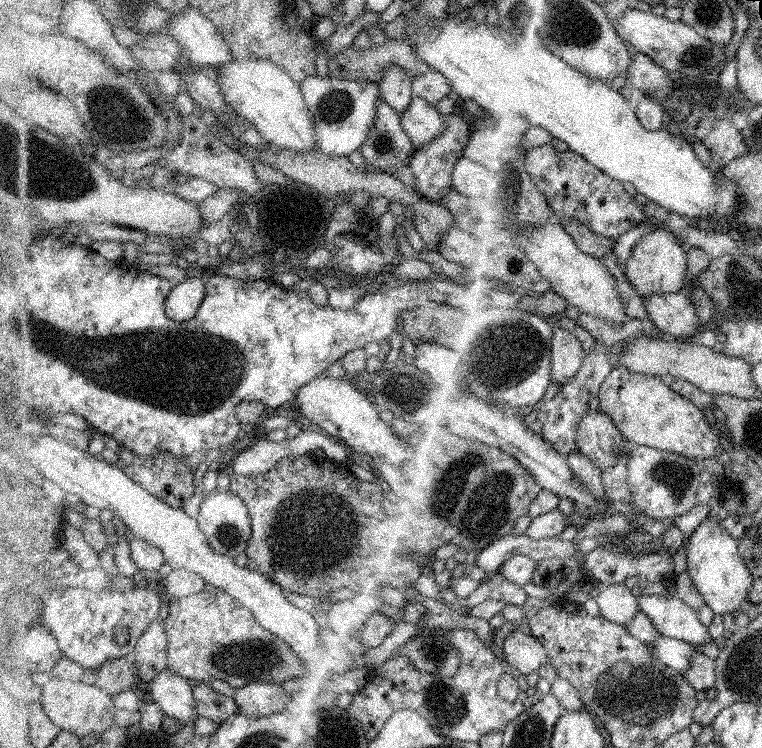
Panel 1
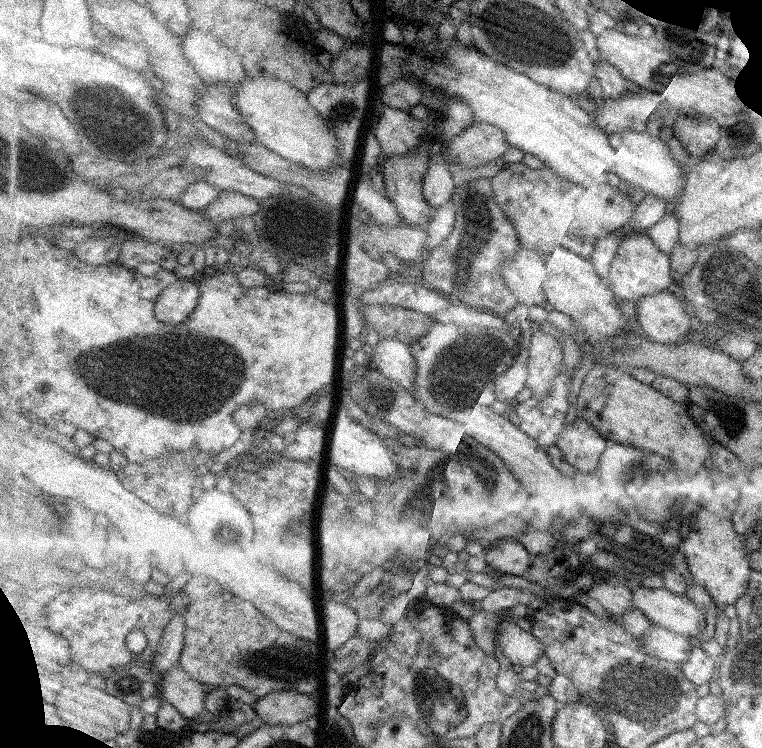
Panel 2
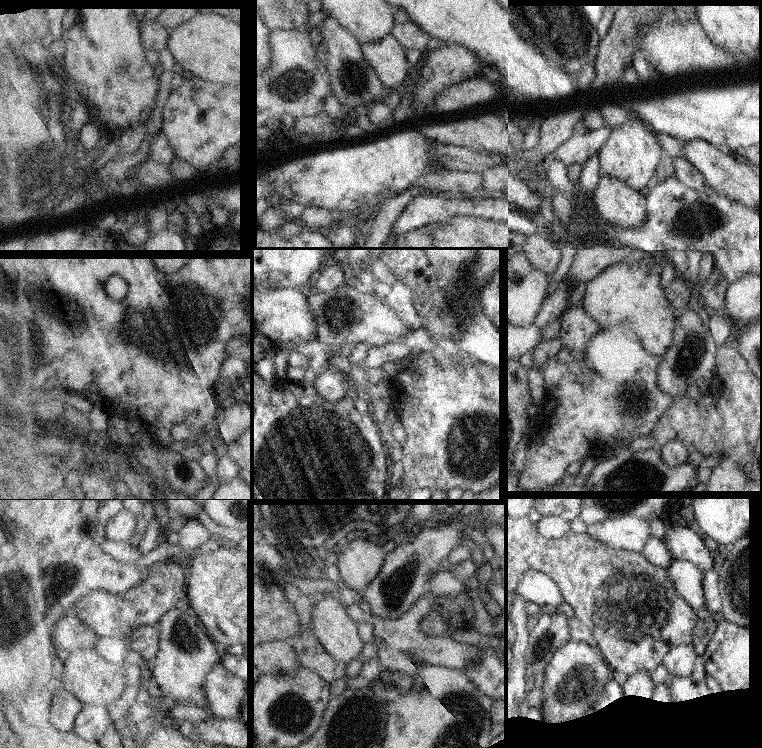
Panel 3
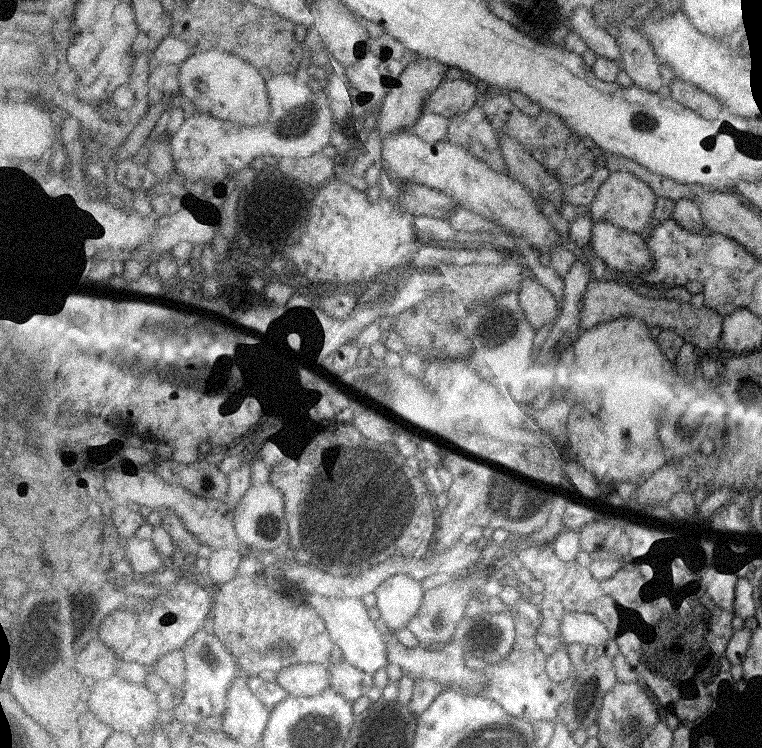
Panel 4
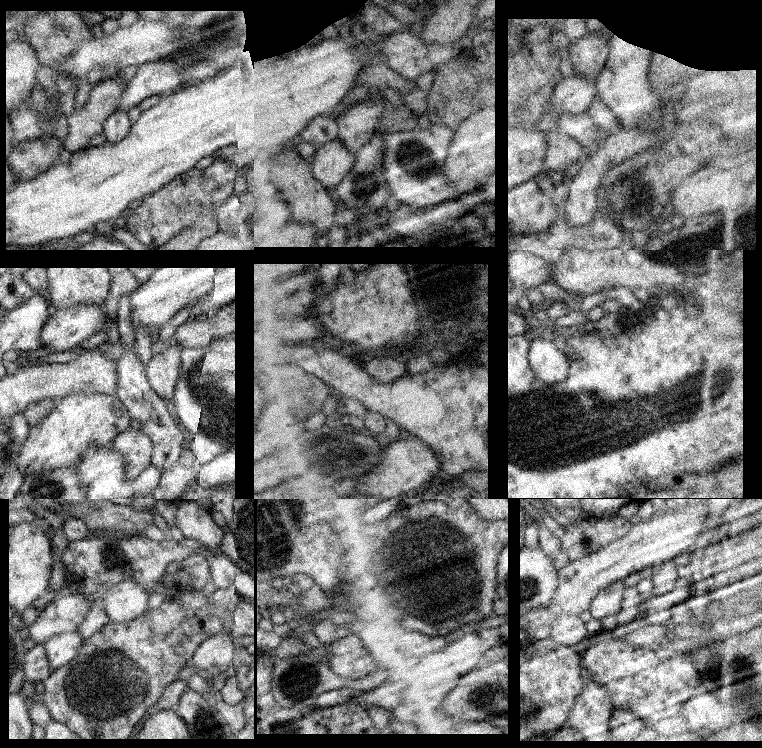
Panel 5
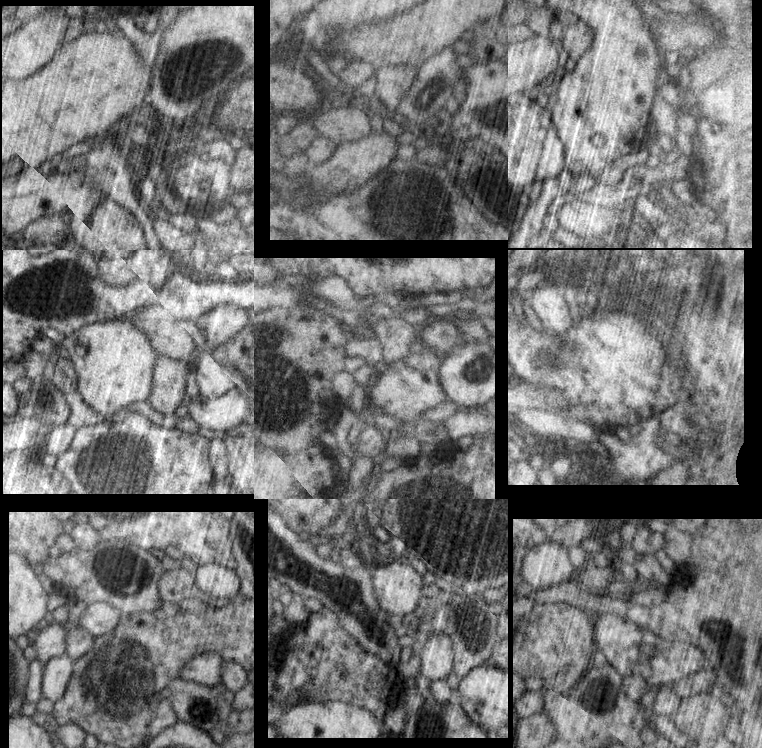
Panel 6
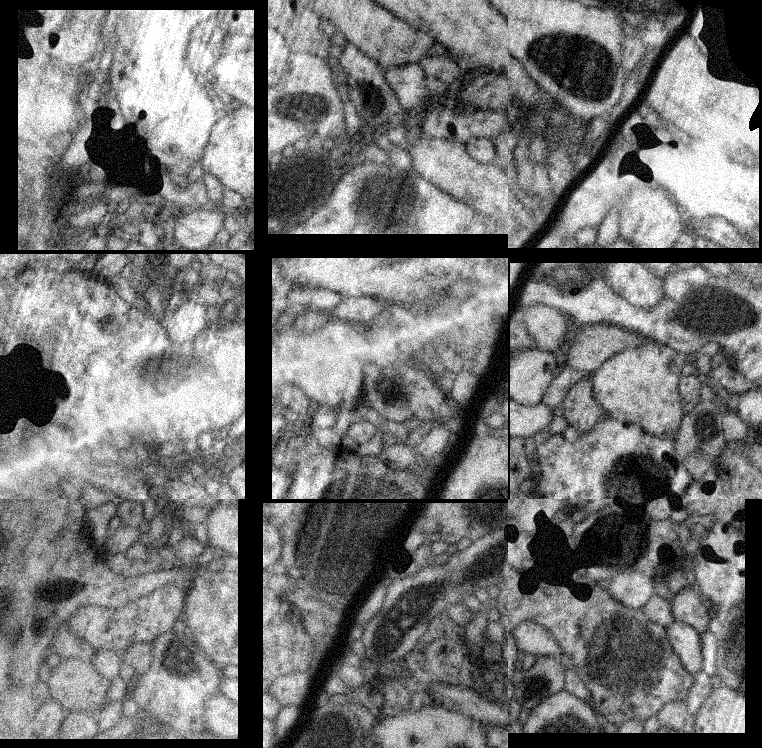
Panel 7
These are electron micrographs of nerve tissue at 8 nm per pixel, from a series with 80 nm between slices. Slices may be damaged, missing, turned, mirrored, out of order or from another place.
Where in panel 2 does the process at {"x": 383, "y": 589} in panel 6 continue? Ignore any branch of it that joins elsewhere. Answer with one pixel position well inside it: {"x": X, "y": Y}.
{"x": 335, "y": 624}

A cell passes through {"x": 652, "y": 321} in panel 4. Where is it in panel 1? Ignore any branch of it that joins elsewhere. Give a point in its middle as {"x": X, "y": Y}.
{"x": 716, "y": 374}

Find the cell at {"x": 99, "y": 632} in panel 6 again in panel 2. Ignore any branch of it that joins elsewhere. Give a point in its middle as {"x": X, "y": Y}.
{"x": 613, "y": 593}

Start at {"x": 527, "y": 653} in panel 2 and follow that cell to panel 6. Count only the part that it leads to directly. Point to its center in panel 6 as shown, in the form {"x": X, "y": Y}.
{"x": 205, "y": 670}

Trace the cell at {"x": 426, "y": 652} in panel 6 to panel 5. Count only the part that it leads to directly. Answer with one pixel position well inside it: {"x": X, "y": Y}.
{"x": 435, "y": 675}

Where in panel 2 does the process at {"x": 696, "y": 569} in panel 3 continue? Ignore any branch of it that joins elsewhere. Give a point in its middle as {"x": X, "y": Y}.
{"x": 660, "y": 643}

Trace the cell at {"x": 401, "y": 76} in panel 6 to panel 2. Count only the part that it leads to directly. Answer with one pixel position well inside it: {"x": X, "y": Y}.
{"x": 400, "y": 134}

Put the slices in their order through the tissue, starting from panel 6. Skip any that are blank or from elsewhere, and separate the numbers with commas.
6, 7, 3, 4, 5, 1, 2

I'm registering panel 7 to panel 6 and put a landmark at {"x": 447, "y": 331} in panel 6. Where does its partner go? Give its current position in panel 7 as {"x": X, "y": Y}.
{"x": 329, "y": 337}

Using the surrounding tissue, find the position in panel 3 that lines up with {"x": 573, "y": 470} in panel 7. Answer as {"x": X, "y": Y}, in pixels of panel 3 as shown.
{"x": 573, "y": 391}

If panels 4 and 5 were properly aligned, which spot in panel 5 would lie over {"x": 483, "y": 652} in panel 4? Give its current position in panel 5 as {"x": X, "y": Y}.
{"x": 297, "y": 696}

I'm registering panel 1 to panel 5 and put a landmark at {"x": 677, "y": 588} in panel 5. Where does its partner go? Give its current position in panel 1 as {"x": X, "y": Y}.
{"x": 76, "y": 532}

